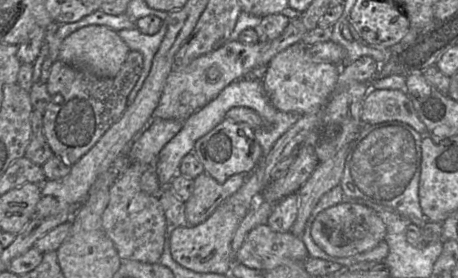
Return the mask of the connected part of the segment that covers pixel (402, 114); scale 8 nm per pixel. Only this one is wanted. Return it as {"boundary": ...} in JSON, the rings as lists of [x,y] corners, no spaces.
{"boundary":[[[370,89],[363,101],[361,120],[363,125],[400,121],[428,135],[405,90]]]}

